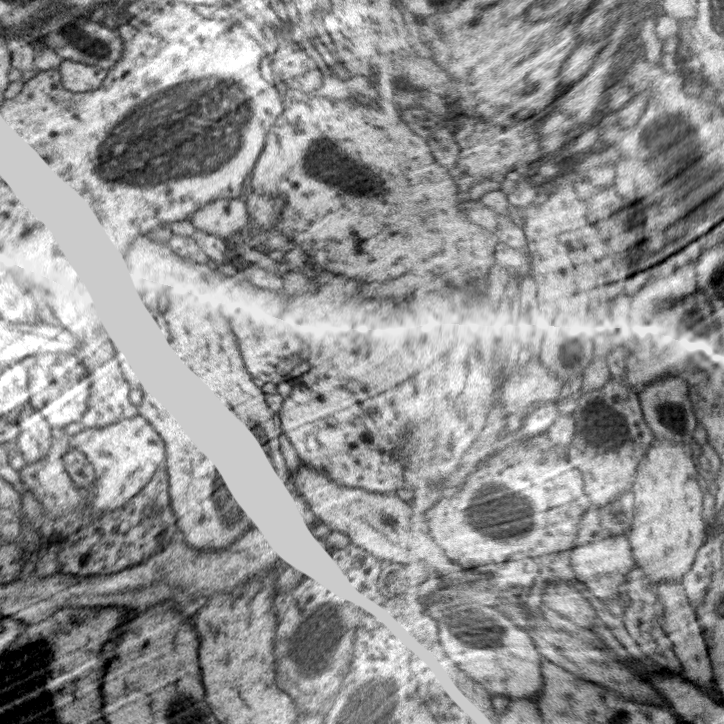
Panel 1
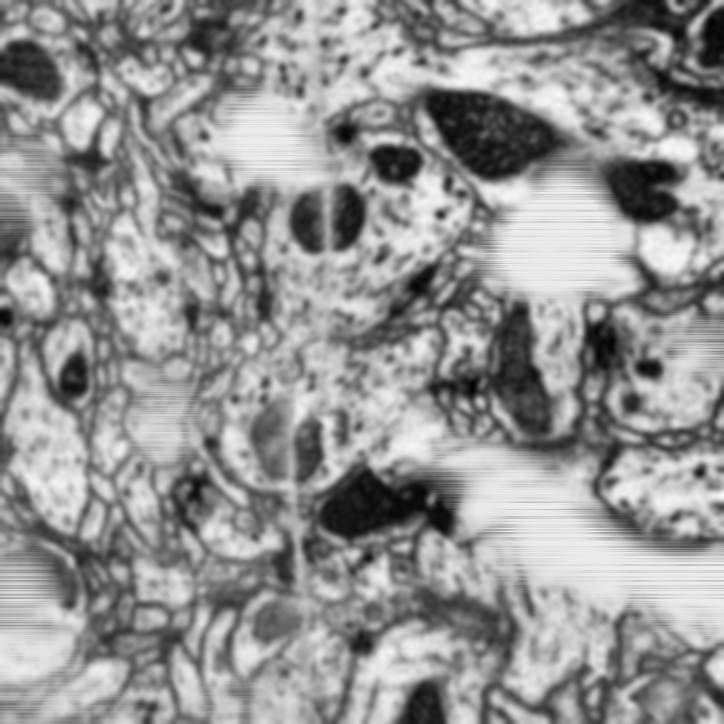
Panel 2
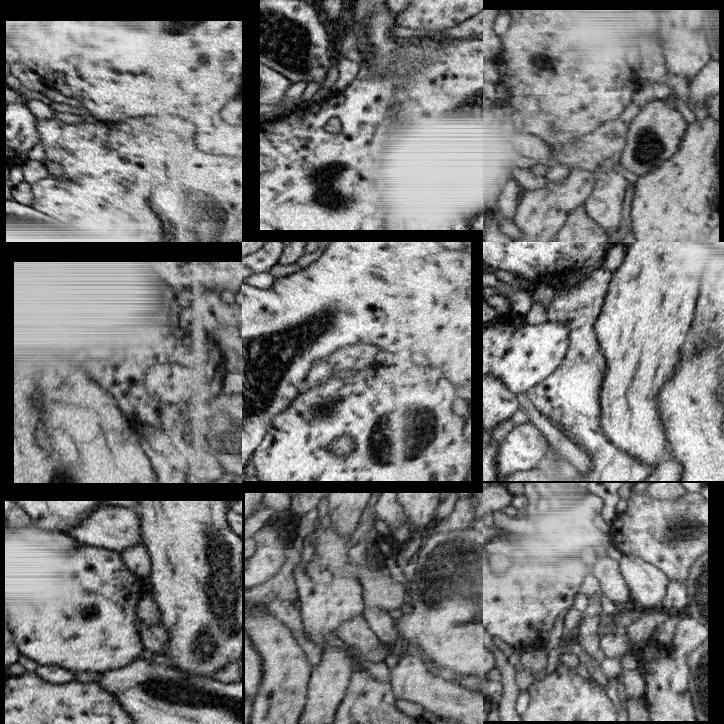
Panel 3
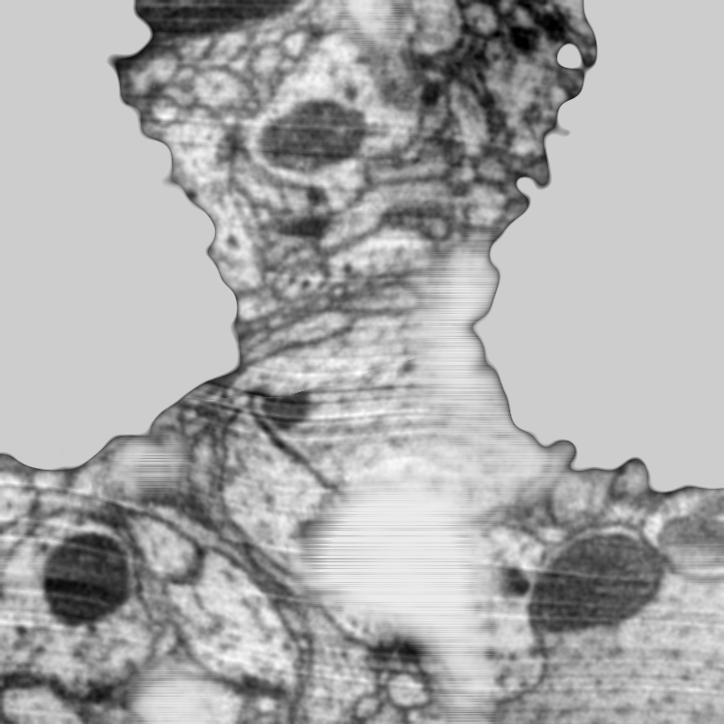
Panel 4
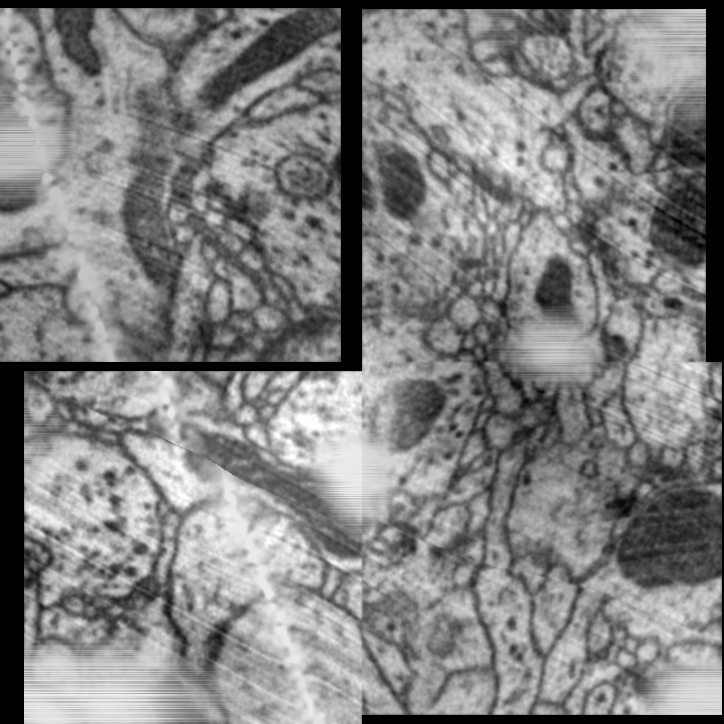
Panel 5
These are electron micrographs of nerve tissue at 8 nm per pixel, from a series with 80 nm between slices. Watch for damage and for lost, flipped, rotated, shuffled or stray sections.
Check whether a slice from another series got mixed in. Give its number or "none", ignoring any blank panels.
4

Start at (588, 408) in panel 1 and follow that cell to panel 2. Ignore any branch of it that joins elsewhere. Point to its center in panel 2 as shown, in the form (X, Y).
(106, 446)

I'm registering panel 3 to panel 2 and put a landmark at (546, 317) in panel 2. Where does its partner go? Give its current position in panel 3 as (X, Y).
(192, 575)

